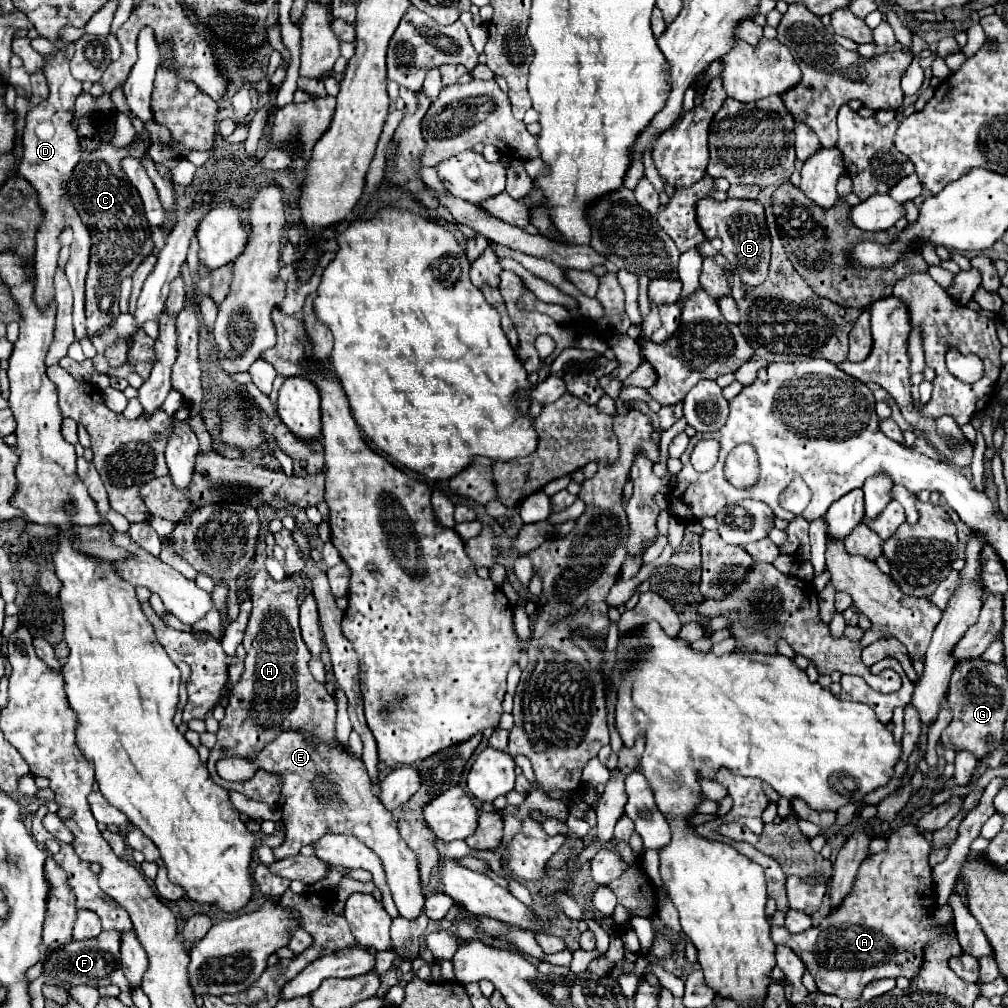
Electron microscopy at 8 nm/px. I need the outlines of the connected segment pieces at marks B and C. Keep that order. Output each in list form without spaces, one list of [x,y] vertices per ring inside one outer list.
[[[702,198],[696,204],[696,220],[700,230],[706,234],[706,238],[722,238],[722,256],[734,266],[734,270],[740,272],[740,280],[758,286],[768,276],[768,262],[770,262],[770,234],[766,228],[764,208],[756,200],[714,200],[714,198]]]
[[[100,142],[96,150],[78,162],[66,186],[66,196],[70,196],[76,214],[82,218],[82,222],[86,222],[92,238],[90,270],[86,278],[88,336],[96,334],[102,326],[108,326],[120,314],[120,280],[130,276],[154,250],[152,230],[146,220],[140,194],[120,168],[120,160],[124,156],[128,156],[126,148],[118,150],[110,142]]]

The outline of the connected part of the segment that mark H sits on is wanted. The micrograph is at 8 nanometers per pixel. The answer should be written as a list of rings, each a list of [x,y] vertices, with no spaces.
[[[258,570],[252,576],[252,612],[242,640],[242,646],[248,652],[244,660],[244,674],[228,698],[226,716],[216,732],[218,742],[210,750],[208,758],[208,772],[216,784],[226,790],[238,790],[244,796],[266,804],[274,804],[278,800],[278,778],[272,778],[272,774],[264,770],[256,770],[256,774],[246,782],[228,782],[218,776],[216,762],[230,756],[256,760],[258,752],[284,730],[312,732],[324,740],[332,740],[336,734],[336,700],[328,694],[324,684],[312,678],[308,670],[310,652],[300,636],[298,596],[300,588],[290,576],[280,582],[276,582],[266,570]]]

